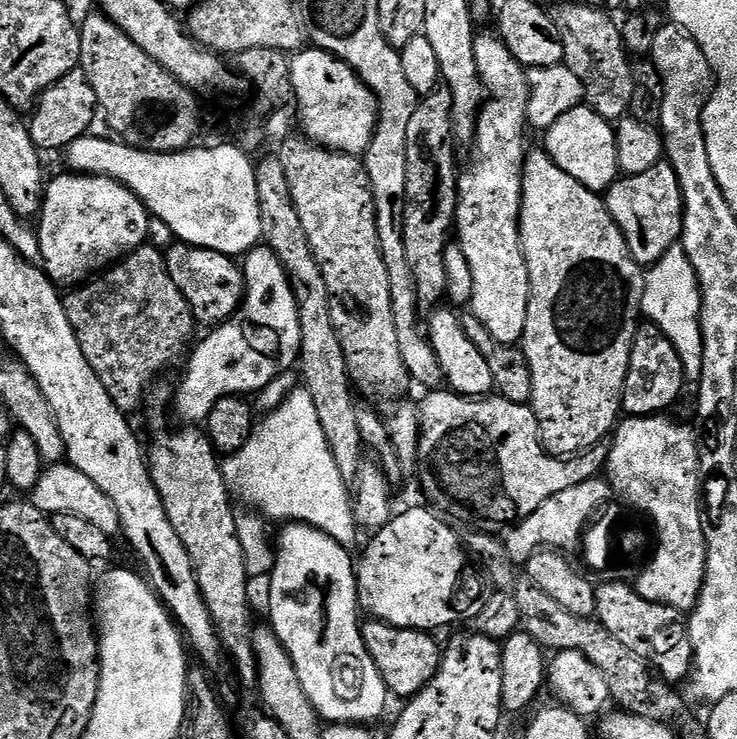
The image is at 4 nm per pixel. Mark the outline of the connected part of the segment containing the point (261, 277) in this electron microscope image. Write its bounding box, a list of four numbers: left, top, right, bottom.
[174,246,301,422]

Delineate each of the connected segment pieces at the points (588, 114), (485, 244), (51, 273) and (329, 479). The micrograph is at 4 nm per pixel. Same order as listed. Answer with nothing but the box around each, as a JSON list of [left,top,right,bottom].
[[543,106,621,193],[454,34,530,345],[38,175,150,286],[223,386,358,549]]

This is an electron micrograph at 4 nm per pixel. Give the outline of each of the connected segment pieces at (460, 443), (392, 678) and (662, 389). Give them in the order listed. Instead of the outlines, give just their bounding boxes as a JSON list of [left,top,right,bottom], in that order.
[[418,390,609,526],[363,619,442,698],[623,322,686,416]]

